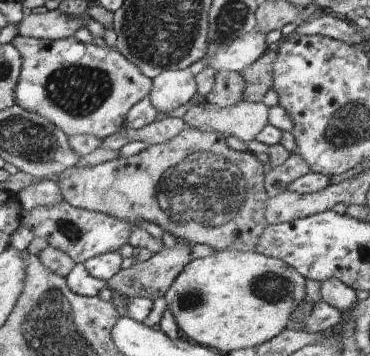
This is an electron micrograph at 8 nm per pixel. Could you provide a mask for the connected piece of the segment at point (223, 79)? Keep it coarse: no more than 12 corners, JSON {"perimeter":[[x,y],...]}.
{"perimeter":[[218,71],[205,102],[220,108],[245,101],[240,72]]}

